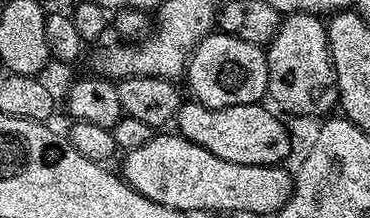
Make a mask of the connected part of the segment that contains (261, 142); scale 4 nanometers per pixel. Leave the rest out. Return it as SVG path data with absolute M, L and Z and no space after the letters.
M197 102L183 103L176 117L177 131L185 140L204 146L216 158L241 164L281 165L290 152L290 136L286 128L265 108L265 103L206 108Z

